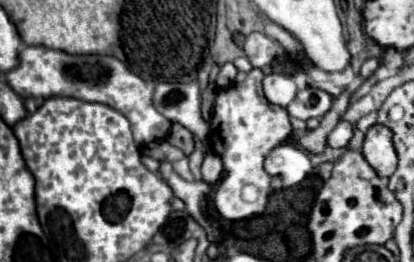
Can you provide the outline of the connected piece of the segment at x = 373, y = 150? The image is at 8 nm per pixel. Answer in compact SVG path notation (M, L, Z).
M375 124L367 130L365 142L363 142L363 154L365 160L377 170L379 176L389 178L397 168L397 152L393 146L393 132L383 126Z

